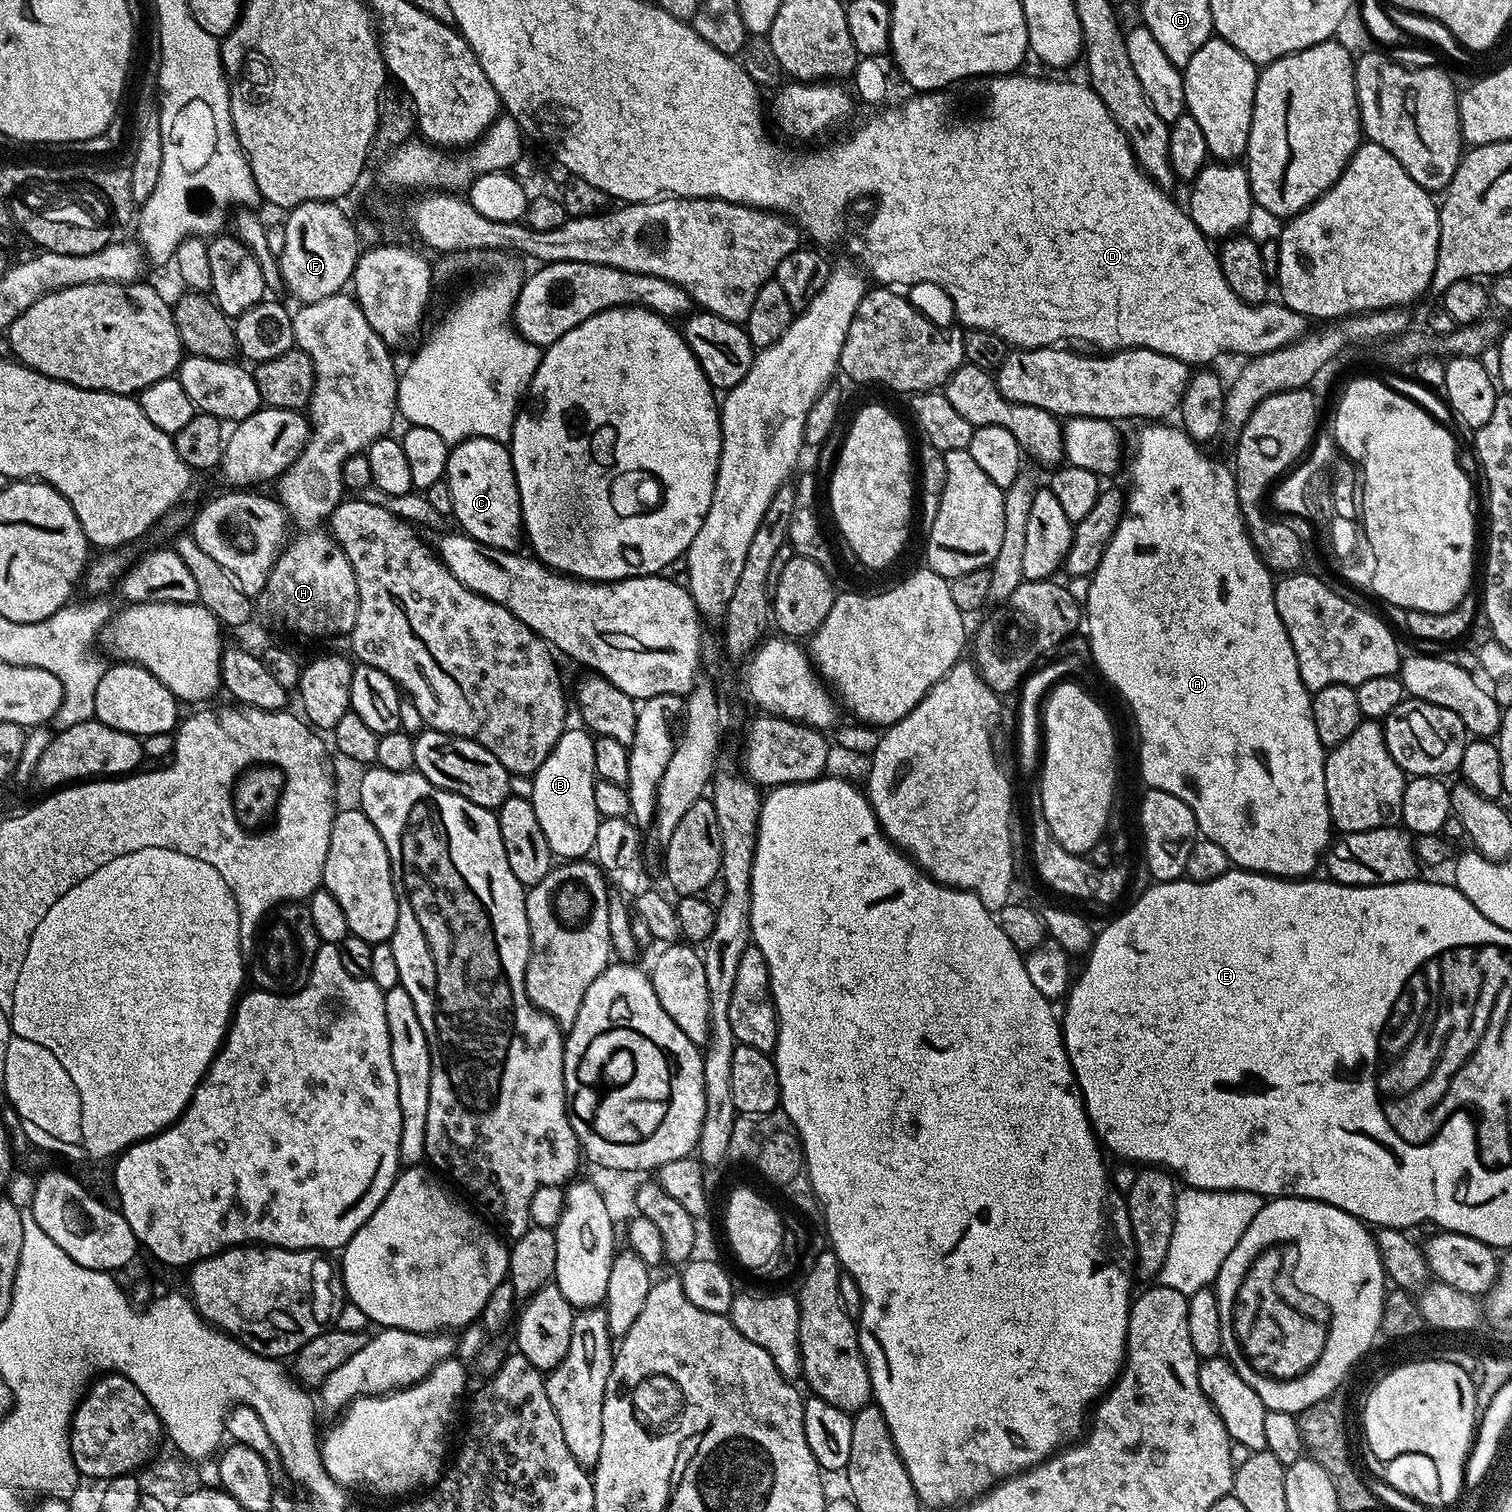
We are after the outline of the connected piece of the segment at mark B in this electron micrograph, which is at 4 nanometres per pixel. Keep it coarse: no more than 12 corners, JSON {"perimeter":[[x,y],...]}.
{"perimeter":[[569,727],[530,780],[553,857],[591,853],[602,819],[591,731]]}

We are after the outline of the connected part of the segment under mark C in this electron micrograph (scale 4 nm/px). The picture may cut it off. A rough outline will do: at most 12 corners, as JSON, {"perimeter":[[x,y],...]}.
{"perimeter":[[451,445],[444,474],[463,535],[522,544],[509,445]]}

